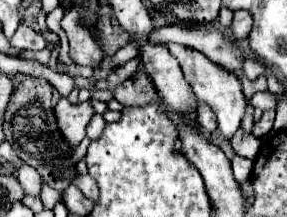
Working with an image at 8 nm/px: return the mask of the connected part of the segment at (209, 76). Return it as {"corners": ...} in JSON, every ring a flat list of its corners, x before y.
{"corners":[[169,43,167,45,169,51,179,59,179,65,181,65,181,71,187,79,187,83,191,85,197,101,203,101,207,103,215,115,217,115,217,129,219,133,225,137,225,139,231,139,237,129,241,127,241,119,245,115,245,109,247,109,247,99,245,95,241,93,241,81,227,73,225,69,221,69,217,63,213,63,211,59,207,59,203,53,191,49,191,47,185,47,185,45,175,45,175,43]]}

